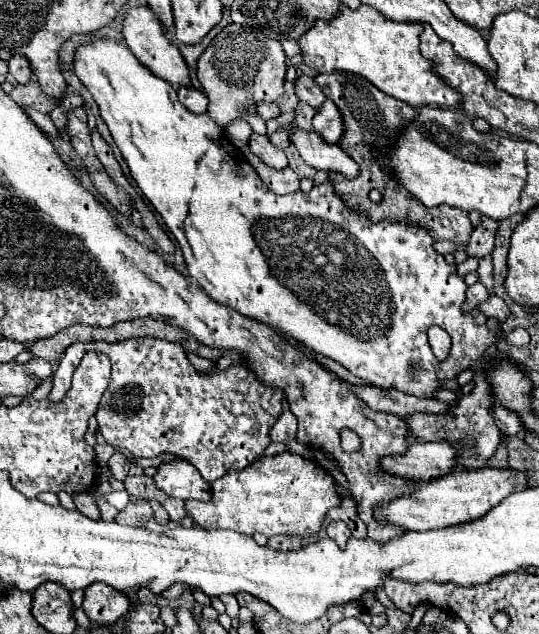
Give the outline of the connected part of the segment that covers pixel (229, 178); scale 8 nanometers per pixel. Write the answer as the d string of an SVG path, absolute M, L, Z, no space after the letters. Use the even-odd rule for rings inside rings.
M99 38L97 42L87 42L83 46L79 46L73 54L73 68L75 68L75 76L81 80L81 84L91 92L93 100L97 102L99 110L101 110L101 118L105 120L117 148L121 150L129 170L131 170L131 178L137 182L137 186L141 188L141 192L145 194L145 198L153 204L153 208L161 214L165 226L169 228L169 232L175 236L177 244L181 246L181 252L185 256L185 264L189 270L189 276L193 280L197 280L197 284L215 300L221 302L225 306L231 306L233 310L237 310L239 314L259 320L267 326L279 328L281 332L285 332L287 336L299 340L301 344L313 348L315 352L339 362L341 366L345 366L353 376L363 378L367 384L375 384L375 386L397 386L403 392L415 394L415 396L431 396L433 390L437 388L437 380L439 378L455 378L461 370L465 368L473 368L479 358L483 356L483 352L491 346L497 344L497 340L503 336L493 334L487 330L485 322L487 318L479 312L473 310L471 314L463 314L461 312L461 304L465 300L465 282L463 278L457 276L455 266L449 266L443 256L439 256L431 246L435 240L429 238L429 234L413 224L407 222L379 222L379 224L371 224L367 218L347 210L343 206L343 202L333 194L333 186L329 184L329 180L325 180L321 186L313 186L313 190L309 194L303 194L301 190L295 192L293 196L275 196L255 174L255 170L247 164L247 160L243 158L243 154L239 152L239 148L235 148L227 138L225 138L225 130L221 126L217 126L207 114L195 116L191 114L187 108L181 106L181 102L177 100L177 92L169 82L163 82L161 78L155 78L129 50L123 42L117 42L113 38ZM431 326L439 326L443 328L451 338L453 338L453 356L445 358L443 362L439 362L433 354L431 354L431 346L427 342L427 330Z

